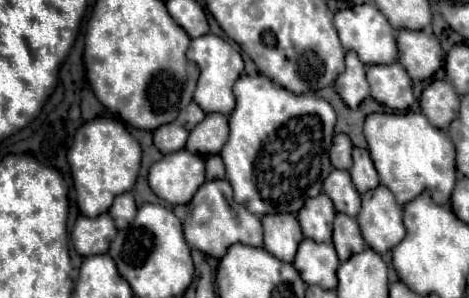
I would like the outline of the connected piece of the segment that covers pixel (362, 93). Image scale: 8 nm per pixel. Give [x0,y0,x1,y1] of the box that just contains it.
[335,51,369,109]

